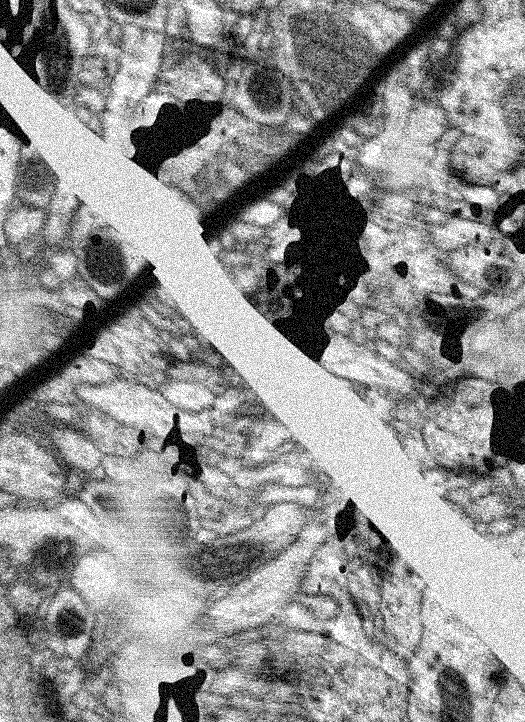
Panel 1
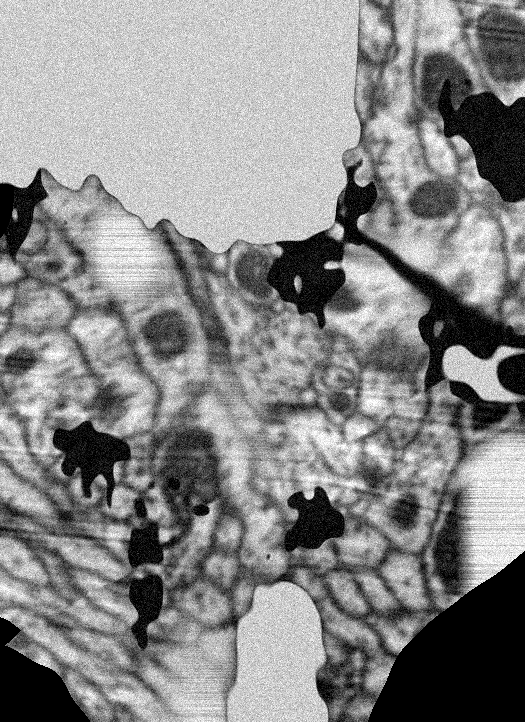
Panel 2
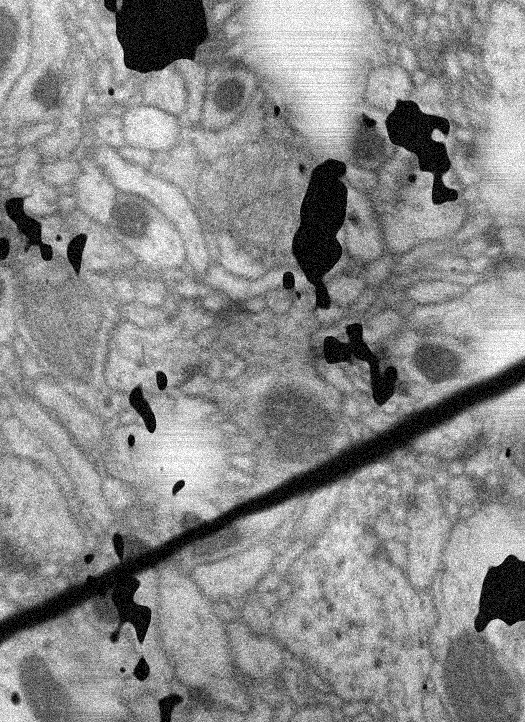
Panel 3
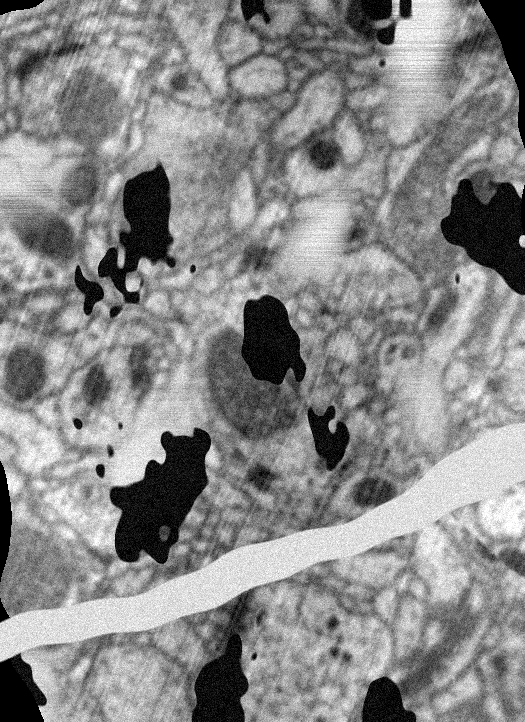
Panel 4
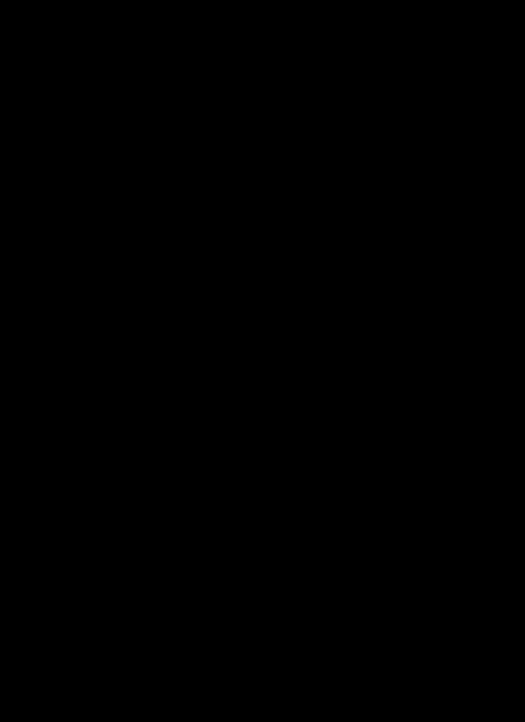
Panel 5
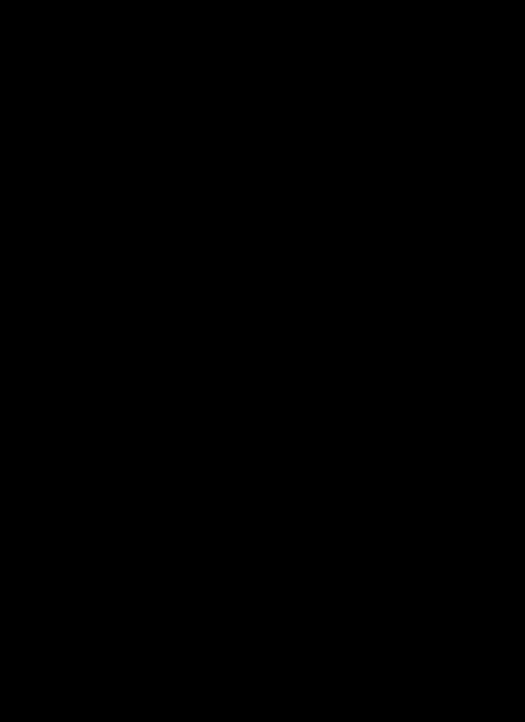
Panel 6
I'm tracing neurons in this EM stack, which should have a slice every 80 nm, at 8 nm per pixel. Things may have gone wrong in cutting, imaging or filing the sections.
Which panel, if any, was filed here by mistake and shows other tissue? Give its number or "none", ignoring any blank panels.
2

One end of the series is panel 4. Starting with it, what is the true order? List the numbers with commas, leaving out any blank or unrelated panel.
4, 3, 1

